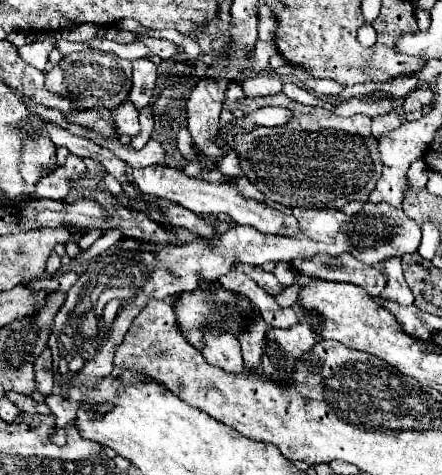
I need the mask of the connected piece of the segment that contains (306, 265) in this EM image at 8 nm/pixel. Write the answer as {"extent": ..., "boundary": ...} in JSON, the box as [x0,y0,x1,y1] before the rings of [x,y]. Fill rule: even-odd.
{"extent":[293,254,385,296],"boundary":[[[319,254],[313,260],[293,260],[297,272],[303,272],[315,280],[333,280],[333,282],[349,282],[361,286],[369,296],[379,296],[385,288],[385,276],[367,264],[361,264],[351,254],[341,254],[337,258]]]}

